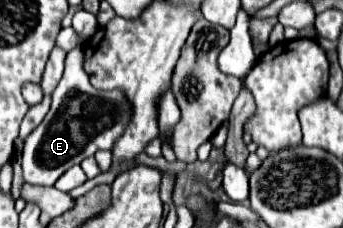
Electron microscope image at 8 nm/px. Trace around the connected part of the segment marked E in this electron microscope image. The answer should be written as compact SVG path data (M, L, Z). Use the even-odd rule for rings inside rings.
M75 48L65 58L65 72L53 90L53 104L43 122L27 136L23 148L23 178L27 184L53 186L55 180L83 158L93 156L97 150L113 150L113 144L125 124L129 124L129 100L121 90L101 92L89 84L83 70L83 50Z

